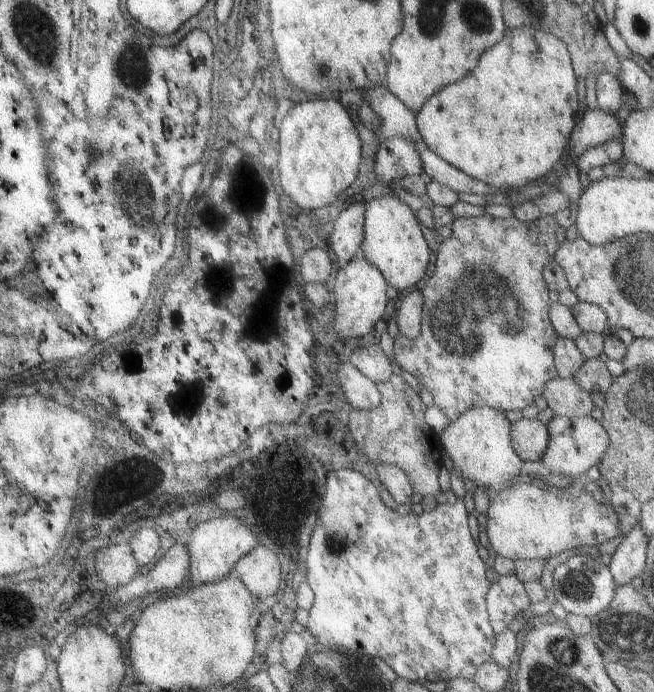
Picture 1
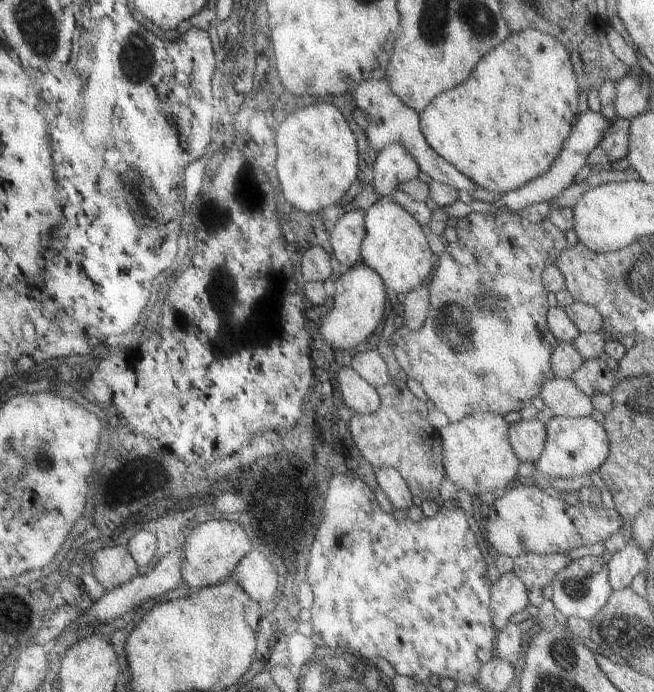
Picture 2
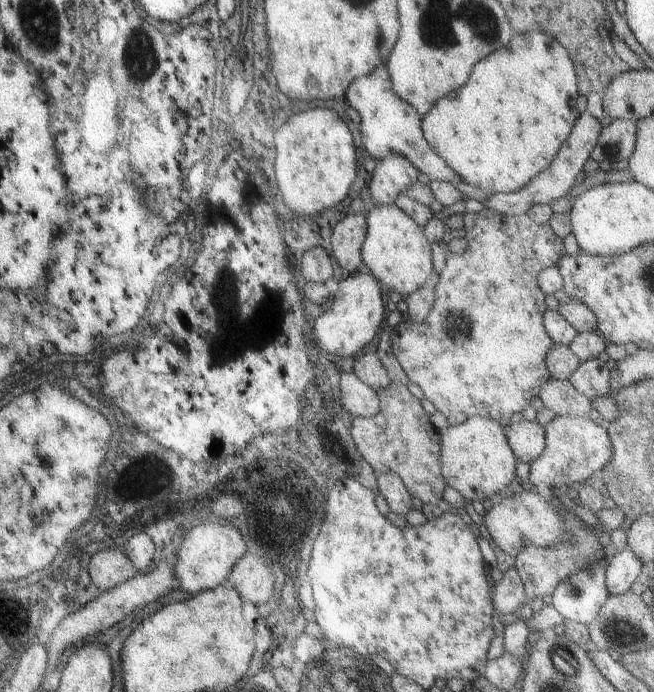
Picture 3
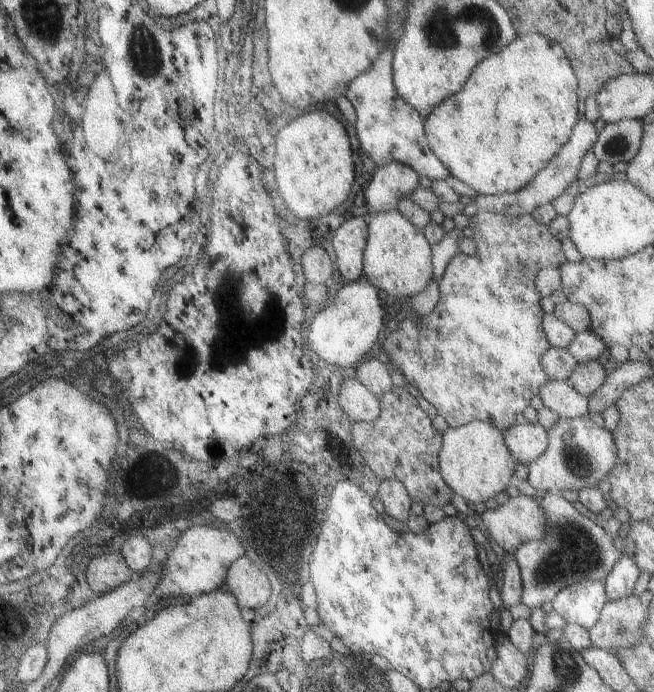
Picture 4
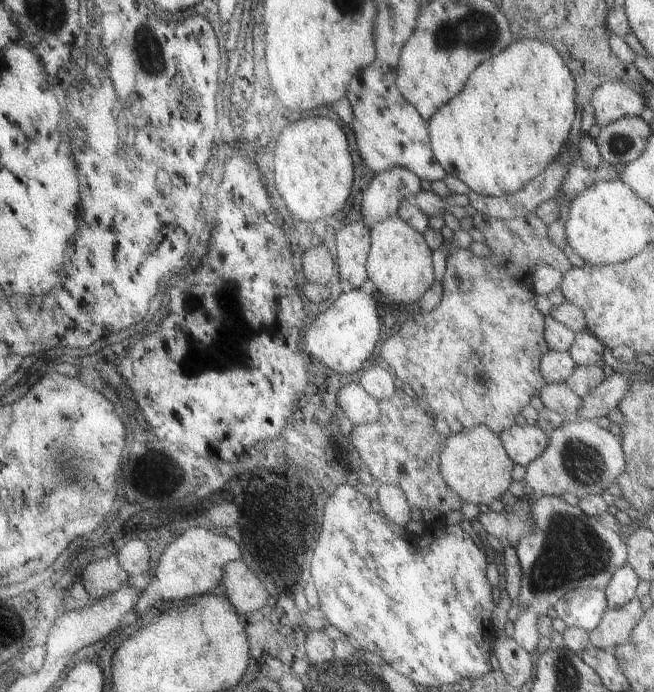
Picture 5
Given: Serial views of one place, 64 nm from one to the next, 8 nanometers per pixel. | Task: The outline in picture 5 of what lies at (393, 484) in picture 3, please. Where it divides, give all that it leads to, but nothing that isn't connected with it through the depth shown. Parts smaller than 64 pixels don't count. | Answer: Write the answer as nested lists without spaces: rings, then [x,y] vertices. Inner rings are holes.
[[[377,484],[376,499],[379,504],[379,513],[385,520],[391,520],[397,526],[405,526],[411,521],[409,503],[397,485]]]

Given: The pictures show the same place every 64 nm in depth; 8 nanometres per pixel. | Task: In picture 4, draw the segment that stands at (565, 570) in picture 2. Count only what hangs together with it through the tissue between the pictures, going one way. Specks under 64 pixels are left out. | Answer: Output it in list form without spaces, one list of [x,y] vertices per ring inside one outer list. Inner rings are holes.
[[[573,582],[562,588],[552,599],[551,608],[566,623],[574,623],[587,631],[595,624],[605,606],[604,582]]]

